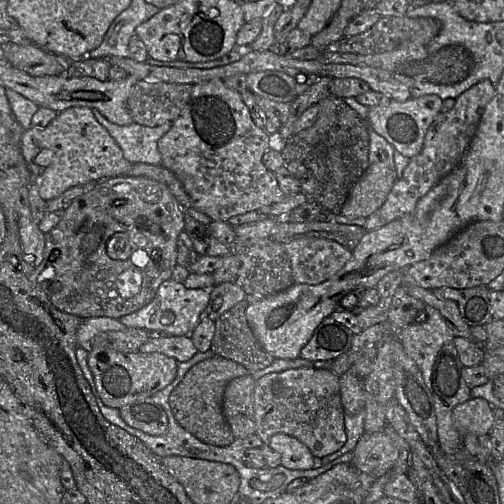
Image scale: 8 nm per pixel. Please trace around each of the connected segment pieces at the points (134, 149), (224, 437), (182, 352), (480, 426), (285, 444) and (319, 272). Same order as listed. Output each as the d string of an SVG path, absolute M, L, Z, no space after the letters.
M92 109L92 113L115 139L123 152L124 158L130 163L162 165L158 141L171 129L172 121L156 127L147 127L134 122L130 125L120 126L110 122L97 109Z
M220 355L196 363L169 396L169 404L178 423L207 444L221 447L230 445L236 438L223 415L224 390L232 379L248 373L250 371L245 366Z
M151 335L140 348L141 353L162 353L178 363L190 360L197 352L191 336Z
M471 397L453 409L453 425L462 436L489 434L494 424L494 409L487 400Z
M285 433L274 434L268 444L281 455L281 465L292 470L315 468L310 449L297 438Z
M295 238L284 243L294 284L320 284L333 277L351 259L352 251L325 238Z

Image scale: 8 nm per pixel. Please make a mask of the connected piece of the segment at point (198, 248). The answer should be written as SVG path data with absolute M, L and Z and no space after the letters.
M186 212L184 230L192 239L193 250L198 255L223 257L231 253L231 247L218 241L207 225L198 222Z

